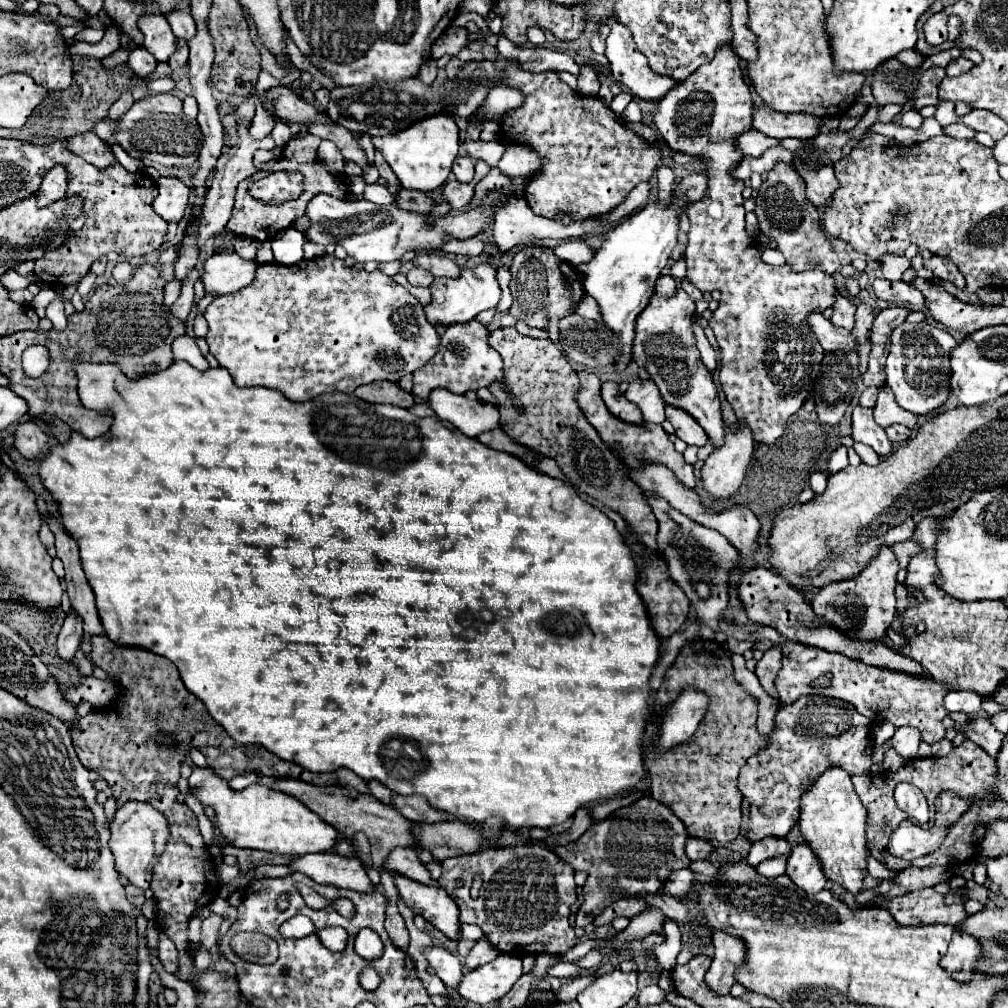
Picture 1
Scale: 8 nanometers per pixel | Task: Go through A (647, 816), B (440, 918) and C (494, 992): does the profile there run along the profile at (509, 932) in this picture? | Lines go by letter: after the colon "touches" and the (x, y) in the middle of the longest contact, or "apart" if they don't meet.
A: touches (560, 857)
B: touches (452, 900)
C: touches (512, 954)

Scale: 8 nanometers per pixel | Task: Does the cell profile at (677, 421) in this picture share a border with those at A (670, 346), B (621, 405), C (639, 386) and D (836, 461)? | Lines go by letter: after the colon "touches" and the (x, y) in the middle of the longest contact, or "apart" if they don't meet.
A: touches (691, 417)
B: apart
C: touches (665, 412)
D: apart

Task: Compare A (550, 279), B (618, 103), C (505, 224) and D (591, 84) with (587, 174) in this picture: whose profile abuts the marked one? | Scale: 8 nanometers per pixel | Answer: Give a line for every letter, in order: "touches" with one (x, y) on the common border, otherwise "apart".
A: apart
B: touches (614, 112)
C: touches (537, 214)
D: touches (586, 96)

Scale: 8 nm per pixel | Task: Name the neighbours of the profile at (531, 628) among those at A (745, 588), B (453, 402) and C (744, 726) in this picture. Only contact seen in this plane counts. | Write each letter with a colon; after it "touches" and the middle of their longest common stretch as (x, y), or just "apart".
A: apart
B: touches (455, 427)
C: touches (643, 754)

